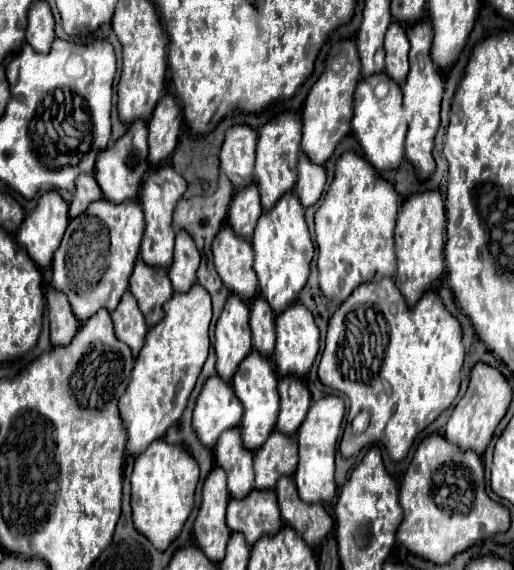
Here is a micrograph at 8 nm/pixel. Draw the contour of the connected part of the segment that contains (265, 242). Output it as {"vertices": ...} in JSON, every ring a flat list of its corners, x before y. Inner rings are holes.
{"vertices":[[294,192,284,194,270,212,264,212,260,216,260,222,252,236,252,248,256,254,254,270,258,274,260,294,272,306,272,310,280,314,298,300,300,290,306,286,310,260,314,256,312,238,304,220,304,208]]}

